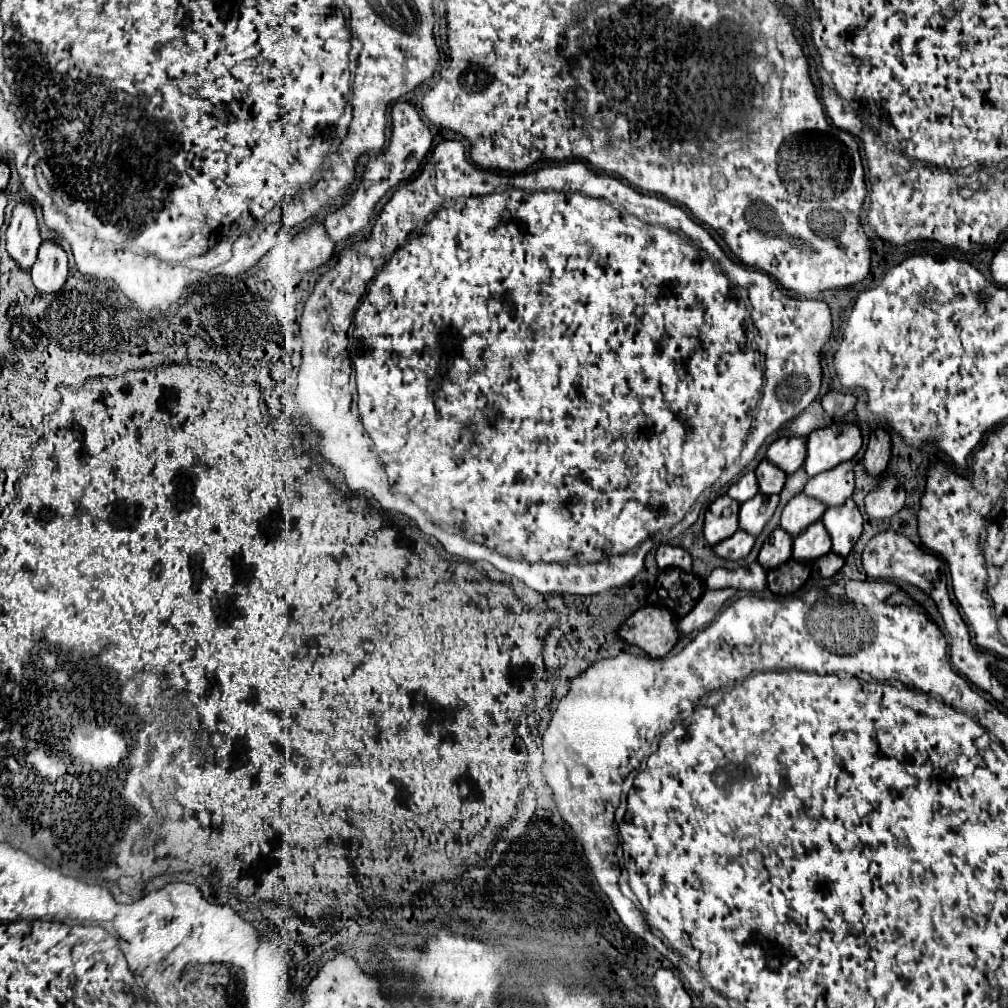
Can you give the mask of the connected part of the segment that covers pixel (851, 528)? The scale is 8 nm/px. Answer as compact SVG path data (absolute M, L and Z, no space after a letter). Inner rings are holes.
M850 498L844 508L828 508L822 516L822 524L832 538L832 552L848 556L862 532L862 514L858 512L854 500Z

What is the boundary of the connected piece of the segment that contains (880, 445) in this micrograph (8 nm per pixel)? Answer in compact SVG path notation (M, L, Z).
M874 430L864 454L864 468L870 476L880 476L890 460L890 436L884 430Z

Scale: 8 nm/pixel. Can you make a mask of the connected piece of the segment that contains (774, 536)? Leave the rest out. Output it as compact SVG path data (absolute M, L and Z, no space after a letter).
M776 528L764 542L758 562L764 570L772 570L786 564L790 558L792 558L792 536L788 536L788 532L784 532L782 528Z

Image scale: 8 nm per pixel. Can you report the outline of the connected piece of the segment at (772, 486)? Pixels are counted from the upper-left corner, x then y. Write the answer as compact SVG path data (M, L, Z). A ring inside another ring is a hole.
M762 460L760 466L756 468L756 478L758 478L760 494L772 496L772 494L780 494L782 492L786 474L780 468L772 466L768 460Z

